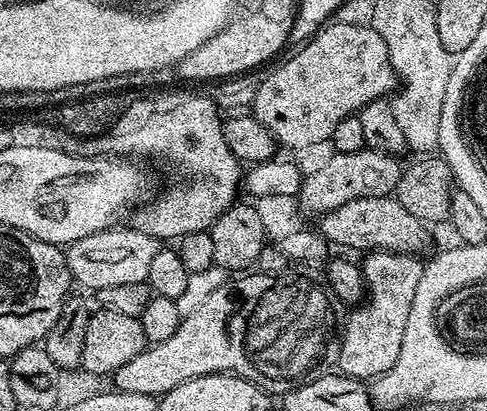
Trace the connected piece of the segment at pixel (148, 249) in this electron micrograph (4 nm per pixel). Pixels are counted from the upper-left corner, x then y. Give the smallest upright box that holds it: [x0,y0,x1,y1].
[65,227,160,291]

